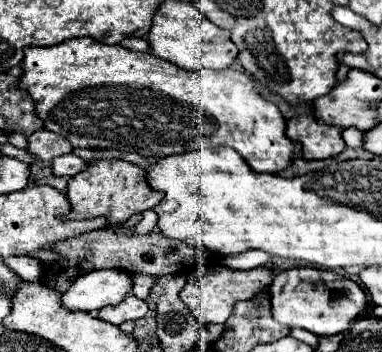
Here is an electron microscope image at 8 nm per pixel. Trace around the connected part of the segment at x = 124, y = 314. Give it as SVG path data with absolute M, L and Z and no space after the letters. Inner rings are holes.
M127 294L117 306L105 306L99 310L99 318L105 322L111 322L115 326L119 326L125 320L139 320L147 314L149 306L145 300Z

